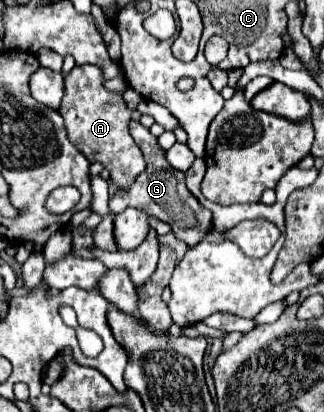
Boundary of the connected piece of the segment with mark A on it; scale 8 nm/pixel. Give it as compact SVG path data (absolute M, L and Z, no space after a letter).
M75 65L71 73L65 75L65 95L59 107L61 117L65 119L69 141L91 161L103 163L111 173L111 183L119 189L129 189L137 175L145 171L145 159L137 143L129 133L131 111L125 107L125 101L117 93L109 93L103 87L103 73L95 65Z

